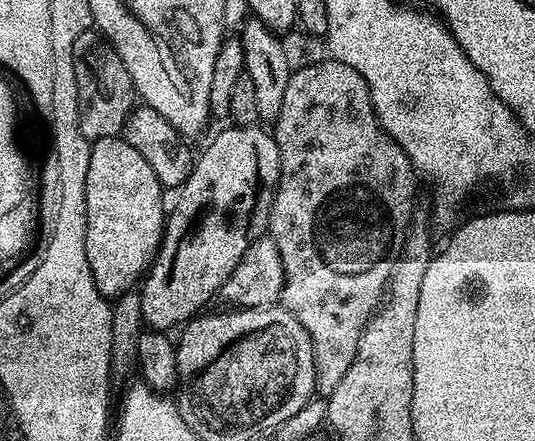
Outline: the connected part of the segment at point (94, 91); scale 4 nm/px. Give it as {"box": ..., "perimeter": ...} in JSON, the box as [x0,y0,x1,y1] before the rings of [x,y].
{"box":[73,29,137,141],"perimeter":[[[95,29],[81,33],[81,37],[73,41],[73,57],[81,133],[92,141],[122,136],[125,121],[137,105],[135,86],[129,77],[129,69],[125,69],[121,57],[117,57],[113,45]]]}

